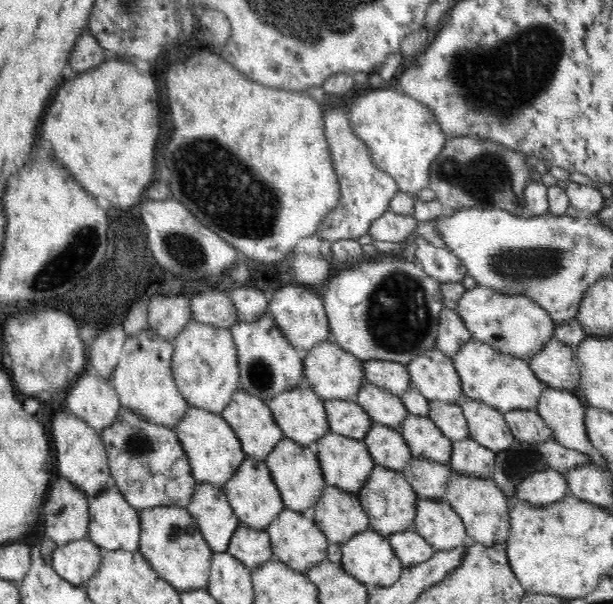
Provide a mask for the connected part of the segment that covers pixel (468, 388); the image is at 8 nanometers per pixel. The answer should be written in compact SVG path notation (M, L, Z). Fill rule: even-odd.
M473 339L462 344L452 359L462 382L464 397L479 400L501 413L513 410L537 411L545 384L535 376L527 359L512 357Z

